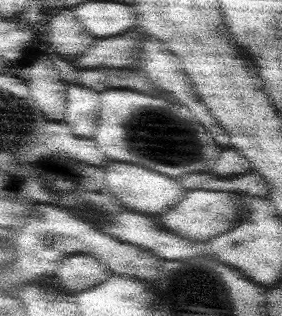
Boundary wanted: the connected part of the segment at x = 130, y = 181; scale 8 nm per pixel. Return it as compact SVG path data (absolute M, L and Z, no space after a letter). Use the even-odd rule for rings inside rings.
M115 162L105 168L105 182L112 188L113 194L121 204L130 211L137 213L153 212L150 216L159 216L159 212L169 211L169 209L179 204L188 194L177 180L163 176L159 172L141 168L137 164L127 164L127 162ZM157 212L157 214L155 214Z

